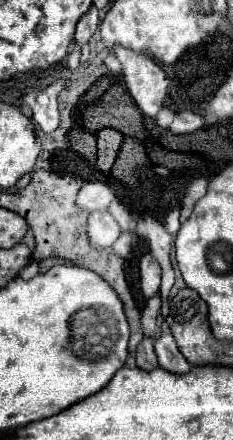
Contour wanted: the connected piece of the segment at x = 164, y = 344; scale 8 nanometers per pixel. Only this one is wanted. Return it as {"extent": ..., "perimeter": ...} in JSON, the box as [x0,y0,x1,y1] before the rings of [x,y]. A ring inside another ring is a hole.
{"extent":[154,323,188,375],"perimeter":[[[166,323],[162,327],[162,337],[154,343],[154,349],[156,349],[156,355],[158,355],[158,365],[168,371],[168,373],[174,373],[174,375],[184,375],[188,373],[188,361],[184,359],[184,355],[180,353],[174,337],[170,335]]]}

